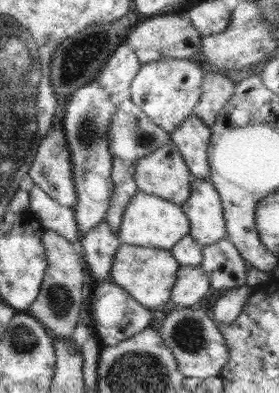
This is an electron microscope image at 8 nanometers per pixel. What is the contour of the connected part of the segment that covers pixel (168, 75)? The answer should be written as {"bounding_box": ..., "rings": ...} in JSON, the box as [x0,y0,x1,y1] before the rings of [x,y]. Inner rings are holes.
{"bounding_box":[129,58,203,135],"rings":[[[163,58],[144,63],[129,87],[130,100],[142,109],[155,125],[171,135],[181,122],[194,113],[201,97],[203,80],[199,59]]]}

